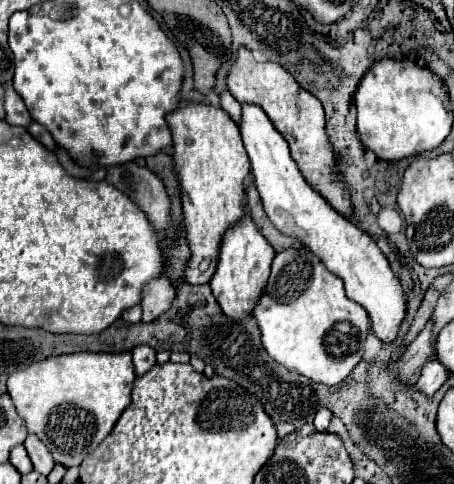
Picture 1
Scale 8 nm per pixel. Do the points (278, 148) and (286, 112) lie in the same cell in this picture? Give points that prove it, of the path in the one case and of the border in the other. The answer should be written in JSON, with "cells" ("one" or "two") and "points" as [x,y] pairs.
{"cells":"two","points":[[241,104],[255,103],[264,110],[268,119],[272,121],[273,126],[288,142],[292,159],[296,162],[300,173],[312,187],[316,188]]}

